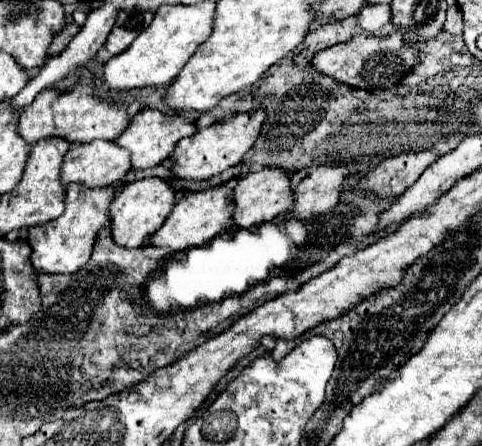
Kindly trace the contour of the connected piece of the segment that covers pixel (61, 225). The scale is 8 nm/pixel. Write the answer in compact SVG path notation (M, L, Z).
M66 186L66 210L56 220L50 220L42 226L30 228L28 244L32 248L30 262L34 270L44 274L70 274L80 270L92 254L94 238L104 224L108 224L108 204L114 198L114 188L86 188L86 186Z

